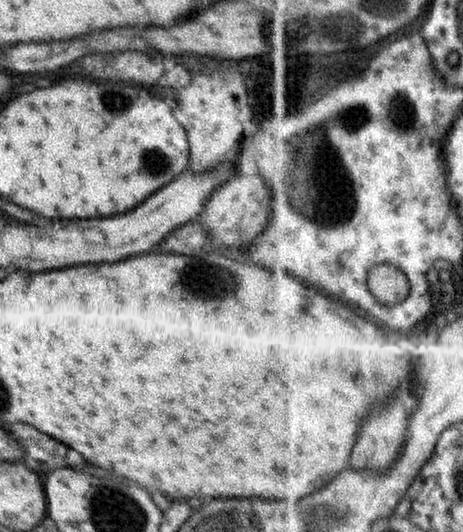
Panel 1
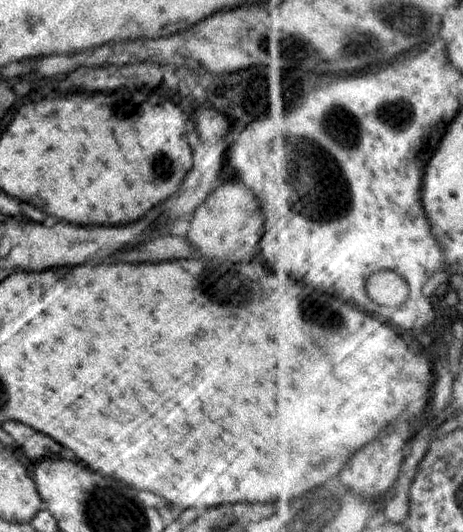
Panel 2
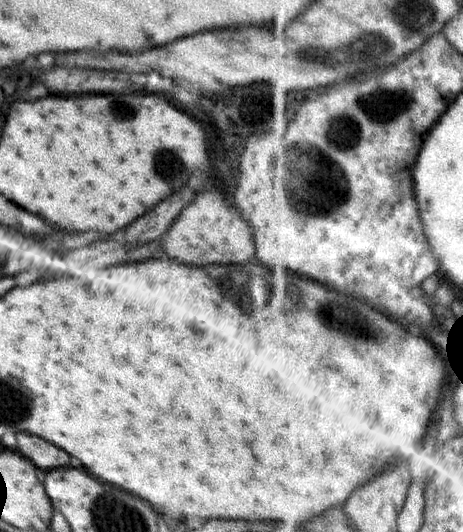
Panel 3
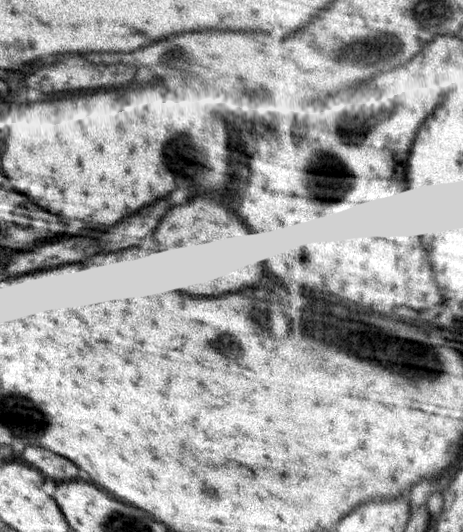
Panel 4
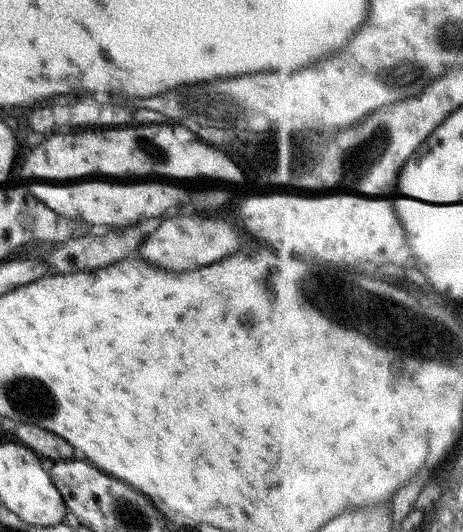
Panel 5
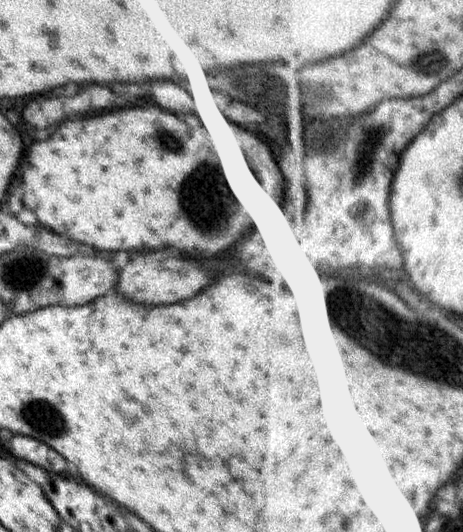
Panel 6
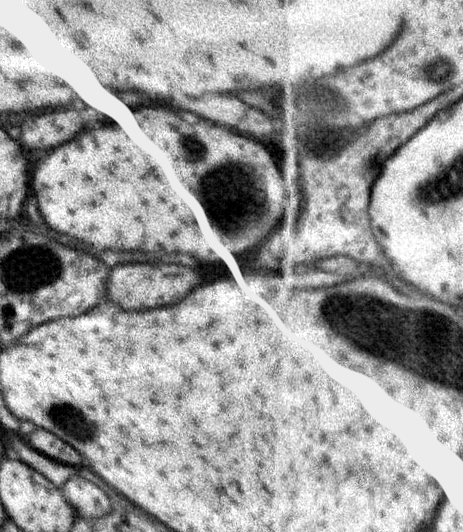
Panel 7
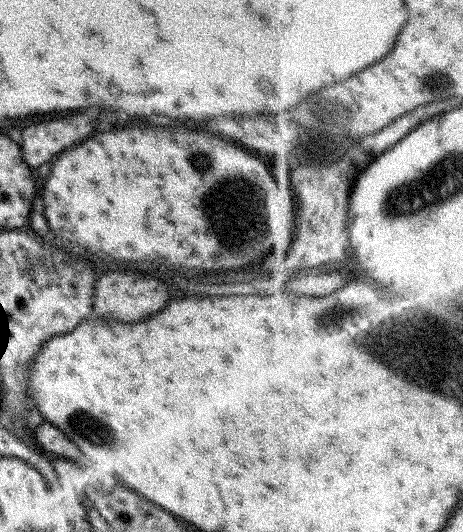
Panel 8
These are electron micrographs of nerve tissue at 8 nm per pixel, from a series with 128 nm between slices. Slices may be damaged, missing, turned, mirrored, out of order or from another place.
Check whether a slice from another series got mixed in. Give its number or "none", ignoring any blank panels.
none

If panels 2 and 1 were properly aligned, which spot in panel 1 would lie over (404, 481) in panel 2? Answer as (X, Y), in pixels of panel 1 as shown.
(412, 484)

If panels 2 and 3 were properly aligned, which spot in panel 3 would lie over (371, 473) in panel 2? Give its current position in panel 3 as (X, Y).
(380, 479)

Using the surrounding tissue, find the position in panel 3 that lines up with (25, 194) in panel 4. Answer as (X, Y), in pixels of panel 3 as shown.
(19, 204)

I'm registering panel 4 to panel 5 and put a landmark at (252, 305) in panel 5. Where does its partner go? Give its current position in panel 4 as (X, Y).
(264, 343)

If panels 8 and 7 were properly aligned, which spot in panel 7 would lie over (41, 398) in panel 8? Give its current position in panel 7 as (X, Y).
(40, 401)

